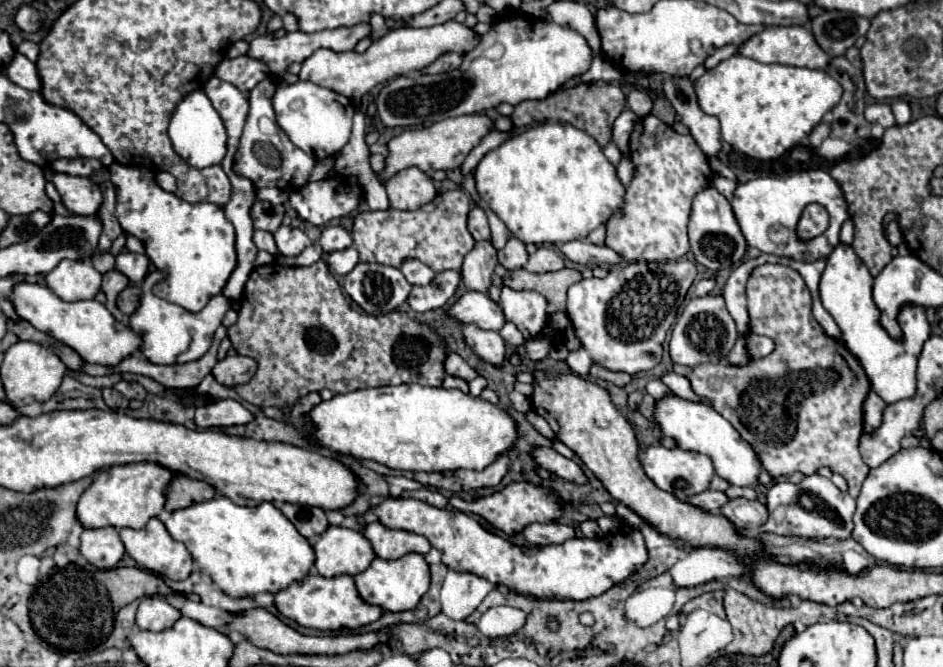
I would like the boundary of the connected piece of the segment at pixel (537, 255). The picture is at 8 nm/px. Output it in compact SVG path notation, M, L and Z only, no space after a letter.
M539 247L525 265L525 269L531 273L549 273L549 271L559 271L563 267L565 267L563 257L547 247Z

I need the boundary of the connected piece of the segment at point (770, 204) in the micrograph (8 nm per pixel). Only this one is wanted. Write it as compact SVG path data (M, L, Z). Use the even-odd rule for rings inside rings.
M809 169L789 177L765 177L739 183L737 189L733 191L731 207L749 247L757 247L761 253L771 253L777 257L789 257L793 261L807 263L831 255L831 251L839 245L839 227L843 225L845 219L849 219L841 187L823 169ZM809 203L823 205L829 211L831 221L825 233L809 241L803 241L797 235L797 221L801 217L801 211Z

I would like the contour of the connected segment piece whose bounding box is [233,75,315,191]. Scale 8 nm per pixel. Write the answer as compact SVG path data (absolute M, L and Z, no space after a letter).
M267 75L261 83L255 85L255 89L249 91L249 115L247 115L247 123L245 123L245 129L241 135L239 149L235 153L233 171L237 175L249 179L257 189L277 187L277 189L297 191L303 185L307 185L315 159L305 155L299 147L295 147L289 141L289 137L279 129L279 125L275 121L273 103L271 103L277 87L279 87L279 79L275 75Z

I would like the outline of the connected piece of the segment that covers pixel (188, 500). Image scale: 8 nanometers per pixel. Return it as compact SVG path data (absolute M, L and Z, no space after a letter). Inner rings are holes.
M177 475L169 489L167 489L167 503L165 509L167 511L177 511L177 509L185 509L189 505L201 503L201 501L209 501L217 495L215 487L211 487L205 481L197 481L191 479L187 475Z

